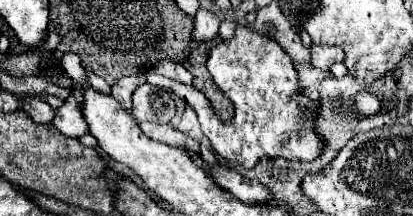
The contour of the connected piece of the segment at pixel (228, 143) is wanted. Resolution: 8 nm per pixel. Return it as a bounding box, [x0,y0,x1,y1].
[148,25,324,169]

